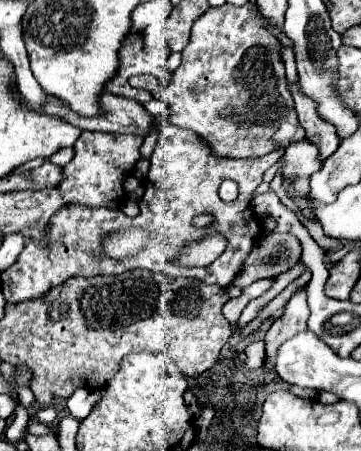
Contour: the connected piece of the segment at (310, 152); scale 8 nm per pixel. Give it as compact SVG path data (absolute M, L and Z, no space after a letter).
M300 140L286 148L286 154L282 156L282 172L286 182L294 182L296 196L308 194L308 178L312 172L320 170L322 162L318 160L318 148L308 142Z

